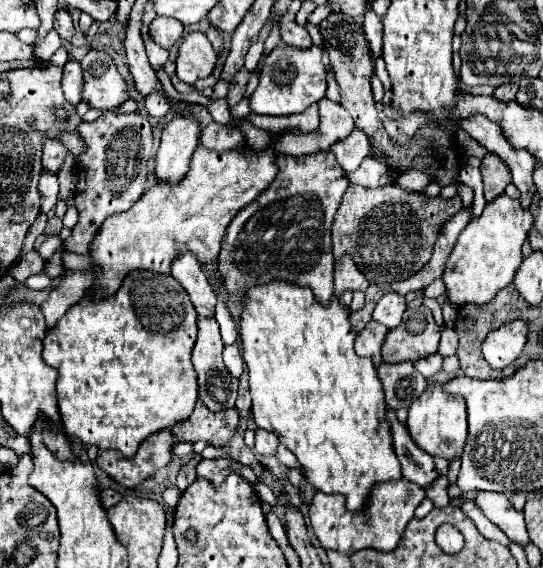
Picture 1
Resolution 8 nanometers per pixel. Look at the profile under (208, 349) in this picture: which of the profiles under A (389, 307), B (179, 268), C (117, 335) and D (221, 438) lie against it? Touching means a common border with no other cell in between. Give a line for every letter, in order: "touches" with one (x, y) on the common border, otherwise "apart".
A: apart
B: touches (206, 317)
C: touches (192, 362)
D: touches (212, 410)

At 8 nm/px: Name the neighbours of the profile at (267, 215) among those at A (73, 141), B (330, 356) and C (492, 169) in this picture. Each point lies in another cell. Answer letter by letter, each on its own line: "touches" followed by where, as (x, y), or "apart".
A: apart
B: touches (285, 282)
C: apart

